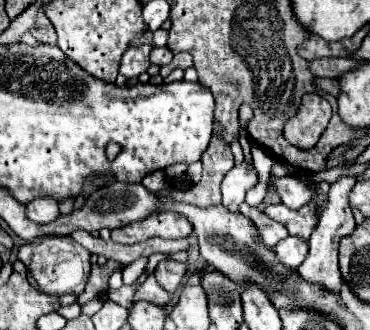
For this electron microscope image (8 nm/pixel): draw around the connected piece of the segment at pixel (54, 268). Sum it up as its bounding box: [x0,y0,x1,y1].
[18,236,90,296]

